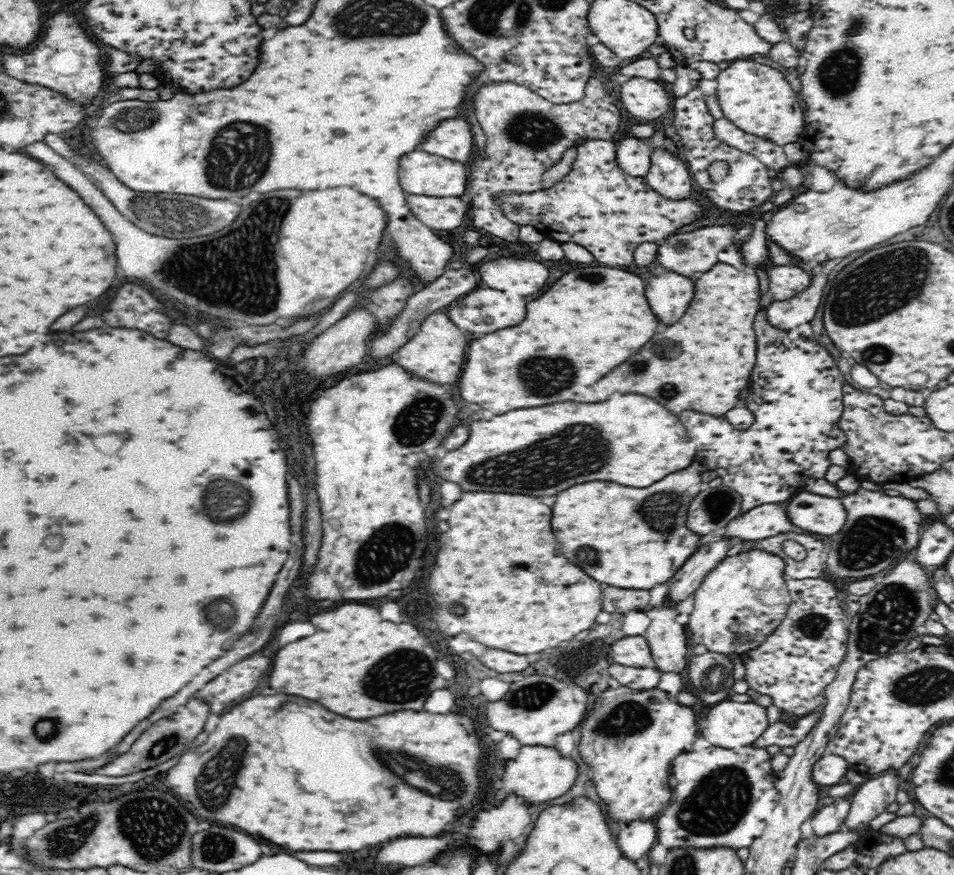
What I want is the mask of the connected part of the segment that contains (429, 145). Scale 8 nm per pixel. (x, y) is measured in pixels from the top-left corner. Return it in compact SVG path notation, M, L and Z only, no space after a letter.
M462 118L440 120L422 140L420 149L450 160L466 162L476 151L470 126Z

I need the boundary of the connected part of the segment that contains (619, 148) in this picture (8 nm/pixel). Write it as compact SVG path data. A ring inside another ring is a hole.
M624 136L615 146L615 159L626 174L644 177L651 165L651 149L650 141Z

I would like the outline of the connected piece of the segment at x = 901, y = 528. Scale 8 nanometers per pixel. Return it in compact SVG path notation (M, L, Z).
M861 485L854 492L841 494L841 501L846 507L847 519L844 526L832 537L832 544L828 550L828 558L826 560L828 569L836 576L850 576L850 578L862 579L871 574L878 574L884 568L892 566L891 562L898 560L902 554L906 554L908 550L912 550L919 543L921 530L924 528L922 522L922 512L918 509L916 501L908 496L886 495L883 491L872 491Z

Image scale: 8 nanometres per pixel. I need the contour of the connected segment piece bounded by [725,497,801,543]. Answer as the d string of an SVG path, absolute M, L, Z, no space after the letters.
M791 498L785 501L769 502L761 504L752 510L742 513L725 528L725 533L730 537L746 539L748 542L764 540L801 530L788 517L788 506Z

